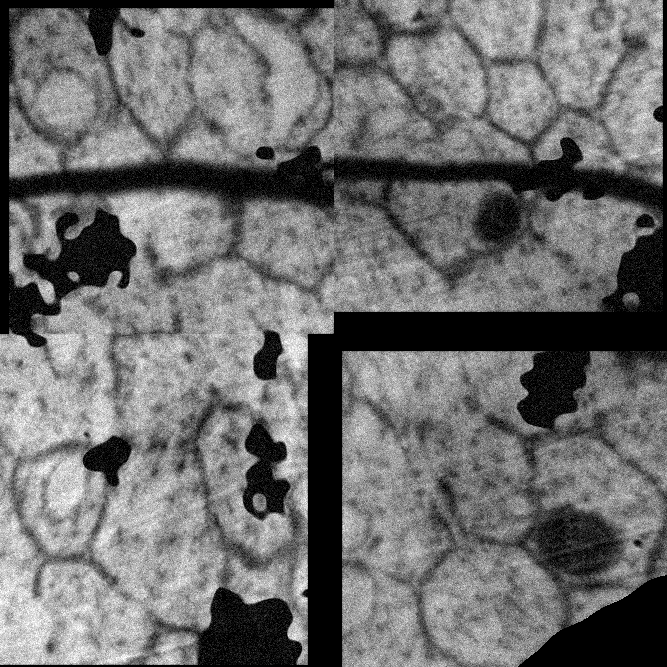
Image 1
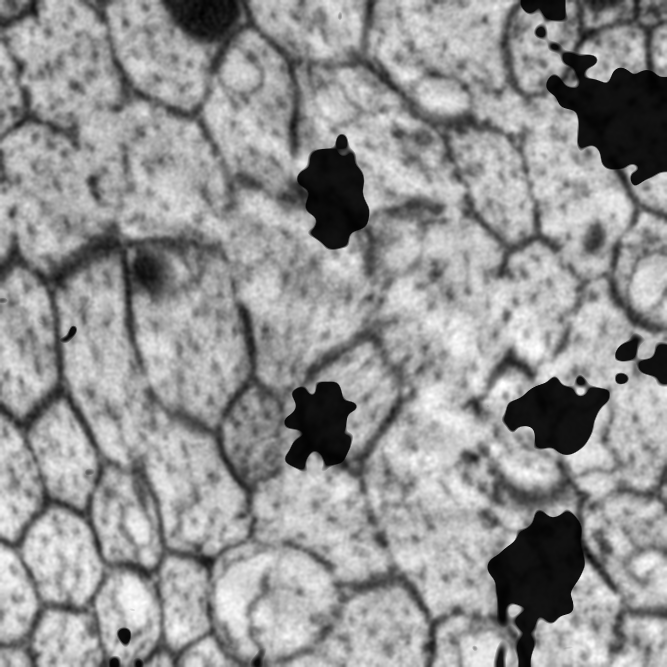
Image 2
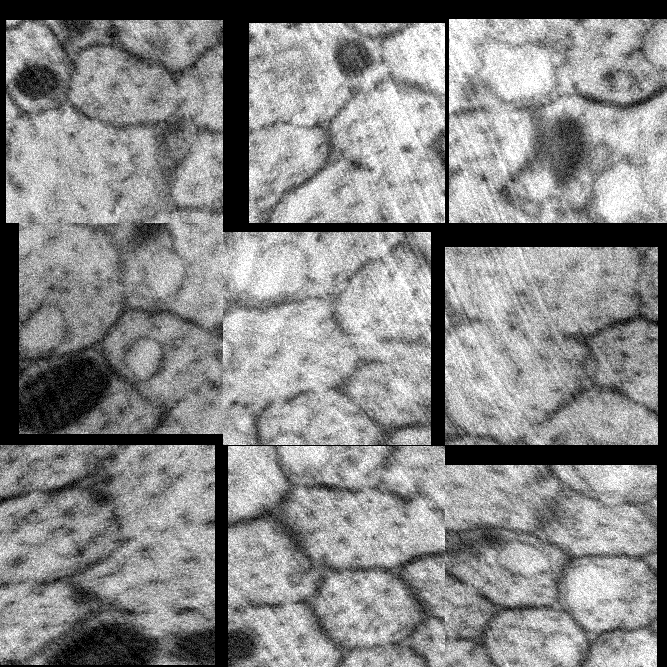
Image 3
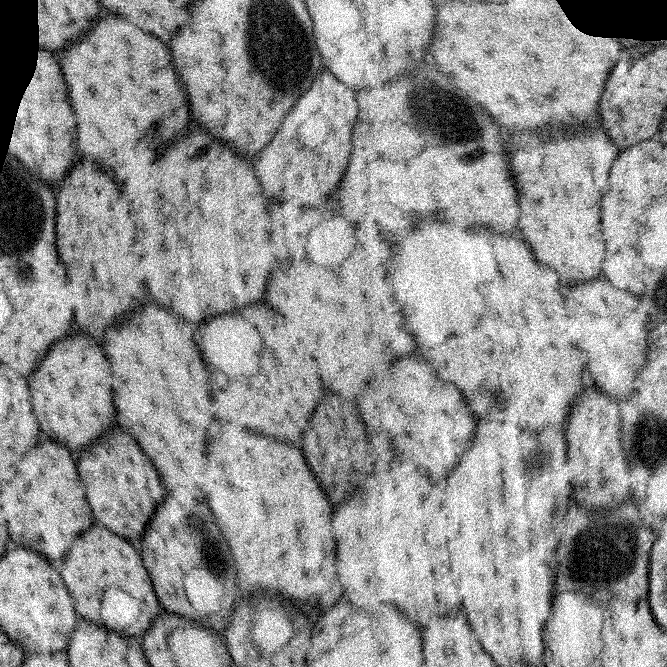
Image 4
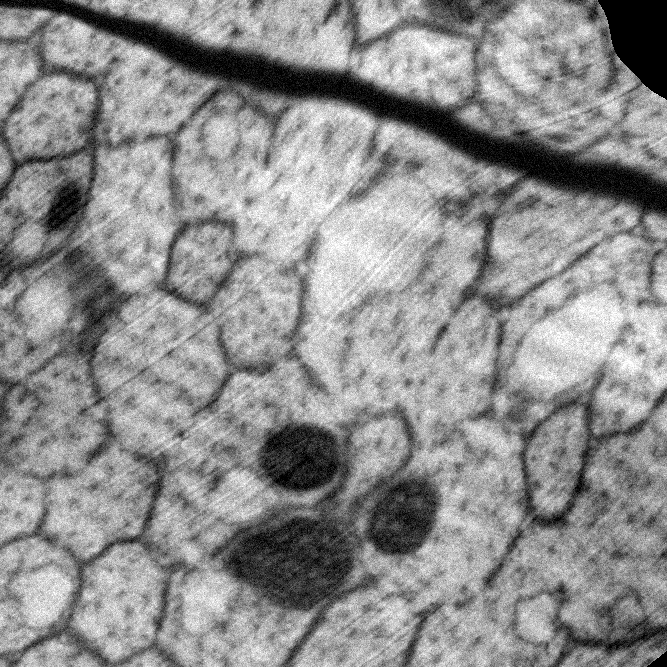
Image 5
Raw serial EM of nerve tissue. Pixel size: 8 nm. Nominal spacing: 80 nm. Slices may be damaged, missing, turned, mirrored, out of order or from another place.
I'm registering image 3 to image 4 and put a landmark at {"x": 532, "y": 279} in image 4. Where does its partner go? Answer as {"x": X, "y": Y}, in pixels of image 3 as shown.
{"x": 303, "y": 199}

